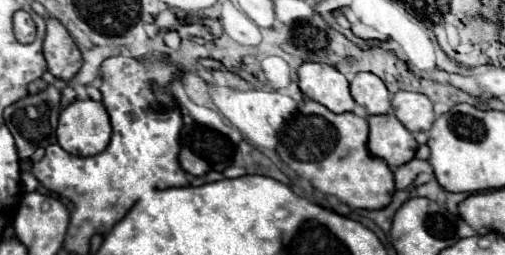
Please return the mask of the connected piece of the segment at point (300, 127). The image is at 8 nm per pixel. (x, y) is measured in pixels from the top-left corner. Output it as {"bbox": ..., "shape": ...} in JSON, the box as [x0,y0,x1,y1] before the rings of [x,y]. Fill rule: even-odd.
{"bbox":[279,99,395,209],"shape":[[[307,99],[279,133],[279,157],[321,193],[335,195],[349,207],[383,209],[395,193],[393,173],[385,161],[369,153],[367,135],[367,119],[355,113],[337,115],[325,105]]]}

